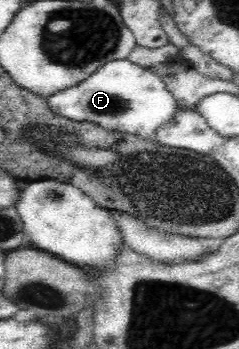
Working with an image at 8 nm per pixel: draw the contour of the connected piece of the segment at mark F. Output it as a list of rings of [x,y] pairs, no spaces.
[[[127,58],[109,61],[95,71],[92,76],[86,77],[80,84],[58,91],[50,95],[47,100],[53,113],[58,116],[77,123],[97,124],[109,131],[123,131],[123,133],[129,133],[147,141],[155,140],[157,129],[165,125],[179,110],[184,110],[166,88],[160,75],[157,75],[152,68],[135,65]]]

